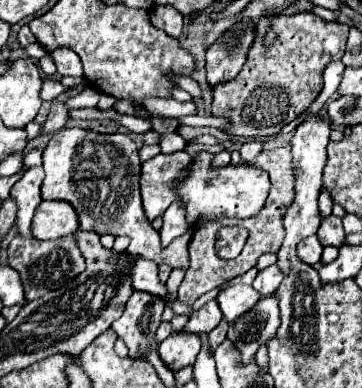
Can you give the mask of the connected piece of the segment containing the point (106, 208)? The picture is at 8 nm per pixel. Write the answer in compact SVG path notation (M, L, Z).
M78 127L60 129L52 135L48 147L44 149L42 165L46 171L40 189L42 199L70 203L80 219L80 231L94 231L98 235L126 235L130 237L132 253L156 263L188 269L188 243L192 231L176 237L168 247L160 245L160 235L144 217L138 185L142 161L134 141L128 135L102 135Z

